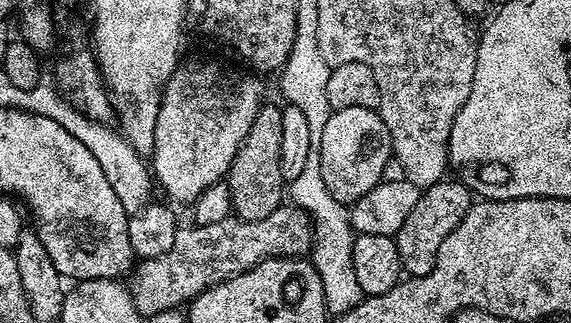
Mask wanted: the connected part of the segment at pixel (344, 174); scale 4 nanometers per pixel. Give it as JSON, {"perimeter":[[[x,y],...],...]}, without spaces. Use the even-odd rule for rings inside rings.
{"perimeter":[[[346,107],[330,112],[322,132],[322,178],[326,189],[330,191],[330,195],[334,195],[334,199],[338,199],[341,207],[351,206],[352,202],[362,199],[366,191],[385,180],[386,170],[393,157],[390,131],[386,131],[386,123],[377,110]]]}

